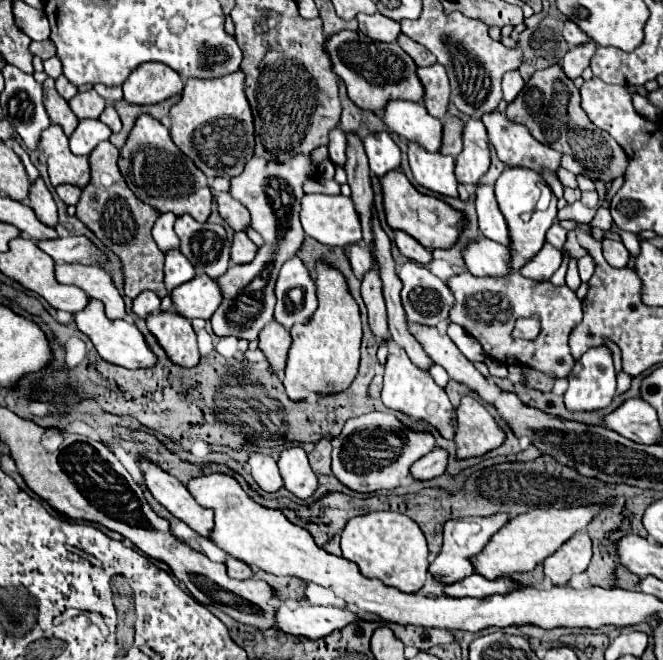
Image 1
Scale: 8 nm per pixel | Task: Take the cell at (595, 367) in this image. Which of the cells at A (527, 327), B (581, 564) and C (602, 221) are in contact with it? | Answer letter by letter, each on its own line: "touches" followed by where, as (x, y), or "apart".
A: apart
B: apart
C: apart

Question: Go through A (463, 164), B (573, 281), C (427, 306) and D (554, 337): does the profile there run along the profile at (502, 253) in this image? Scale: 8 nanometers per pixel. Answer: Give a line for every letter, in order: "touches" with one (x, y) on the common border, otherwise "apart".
A: apart
B: apart
C: apart
D: touches (487, 276)

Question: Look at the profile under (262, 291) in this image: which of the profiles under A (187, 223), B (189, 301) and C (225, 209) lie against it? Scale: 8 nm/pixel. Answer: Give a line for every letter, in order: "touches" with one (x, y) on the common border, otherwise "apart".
A: touches (224, 272)
B: touches (222, 298)
C: touches (242, 205)

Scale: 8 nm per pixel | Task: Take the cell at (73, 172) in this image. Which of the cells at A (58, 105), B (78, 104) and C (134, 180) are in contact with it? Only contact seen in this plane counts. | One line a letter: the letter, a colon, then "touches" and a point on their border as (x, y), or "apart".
A: touches (61, 128)
B: apart
C: apart

